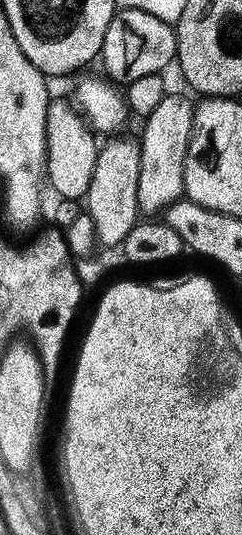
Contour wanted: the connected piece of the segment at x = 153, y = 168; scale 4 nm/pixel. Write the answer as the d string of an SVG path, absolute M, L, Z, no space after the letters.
M173 91L166 92L159 105L144 118L143 131L139 136L140 169L136 191L138 212L147 217L164 212L166 206L182 200L185 191L185 160L191 139L194 102Z

